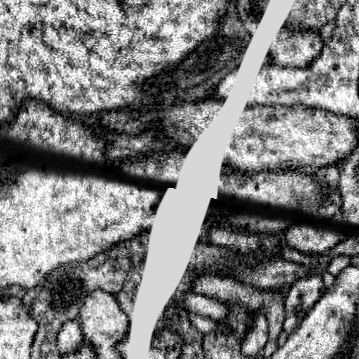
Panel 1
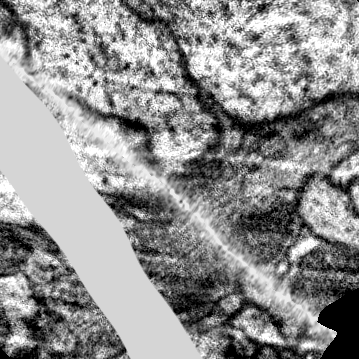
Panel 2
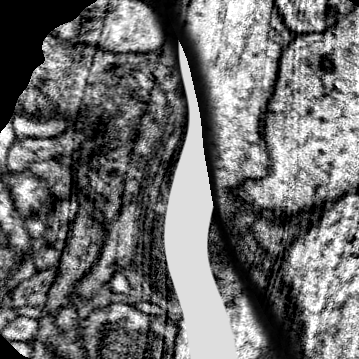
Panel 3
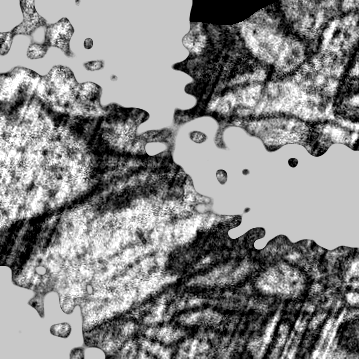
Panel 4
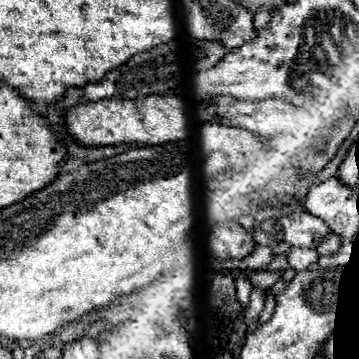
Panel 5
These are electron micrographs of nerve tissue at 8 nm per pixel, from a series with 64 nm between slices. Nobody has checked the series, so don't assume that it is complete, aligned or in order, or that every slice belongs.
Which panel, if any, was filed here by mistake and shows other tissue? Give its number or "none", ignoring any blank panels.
none

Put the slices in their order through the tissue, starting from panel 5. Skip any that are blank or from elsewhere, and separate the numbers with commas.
5, 4, 1, 3, 2

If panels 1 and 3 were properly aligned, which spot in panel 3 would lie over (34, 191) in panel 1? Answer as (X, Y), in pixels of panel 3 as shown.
(243, 71)

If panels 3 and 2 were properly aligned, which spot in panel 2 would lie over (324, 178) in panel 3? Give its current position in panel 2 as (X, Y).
(159, 77)

